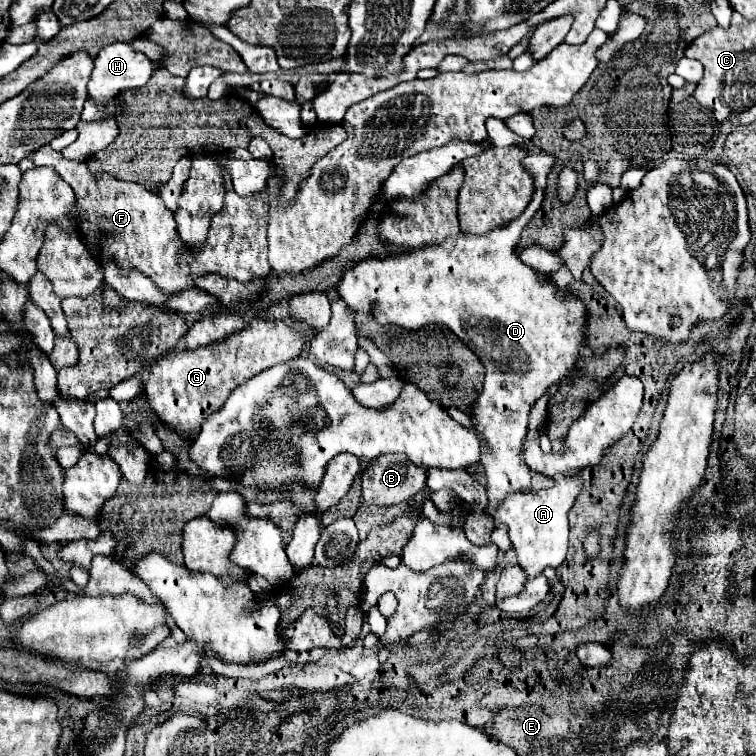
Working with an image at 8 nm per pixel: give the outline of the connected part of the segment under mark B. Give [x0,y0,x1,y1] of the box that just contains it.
[361,454,425,506]

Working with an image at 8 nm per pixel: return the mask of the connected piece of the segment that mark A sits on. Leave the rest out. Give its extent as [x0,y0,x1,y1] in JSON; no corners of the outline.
[493,478,581,578]

